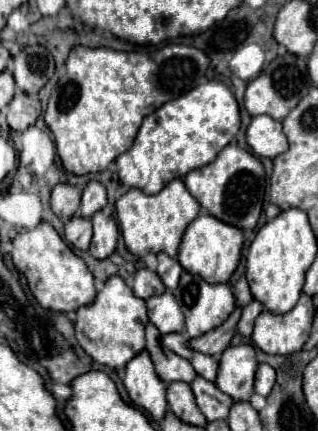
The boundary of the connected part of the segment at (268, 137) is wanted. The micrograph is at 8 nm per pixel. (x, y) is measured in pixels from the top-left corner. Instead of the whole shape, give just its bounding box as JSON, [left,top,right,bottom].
[247,115,289,159]

